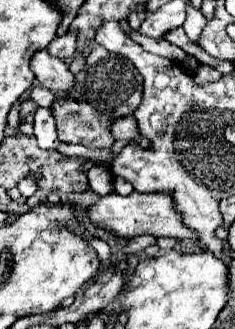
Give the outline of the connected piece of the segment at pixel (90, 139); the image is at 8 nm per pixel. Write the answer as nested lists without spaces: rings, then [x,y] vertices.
[[[94,46],[86,56],[86,66],[76,74],[74,88],[68,96],[58,96],[50,108],[56,128],[58,140],[68,144],[82,144],[86,148],[110,148],[114,138],[110,134],[110,126],[116,118],[130,116],[142,102],[142,76],[140,72],[128,64],[126,58],[110,56],[110,52],[102,46]]]

